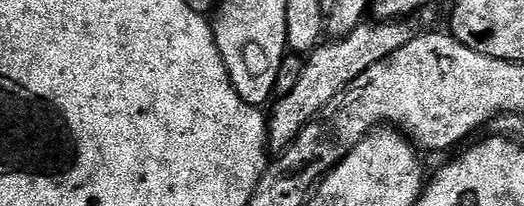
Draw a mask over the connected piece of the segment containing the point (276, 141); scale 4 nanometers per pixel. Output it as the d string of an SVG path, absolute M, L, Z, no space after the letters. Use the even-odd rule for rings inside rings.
M365 20L360 23L354 32L350 32L339 40L329 41L312 51L310 57L304 63L304 71L299 77L294 92L281 97L271 107L268 118L268 144L273 151L283 152L289 150L294 140L301 134L310 123L315 122L345 90L351 86L362 72L374 68L386 56L398 52L414 37L414 31L407 25L407 21L380 22ZM378 25L378 26L375 26ZM276 106L276 107L275 107Z

